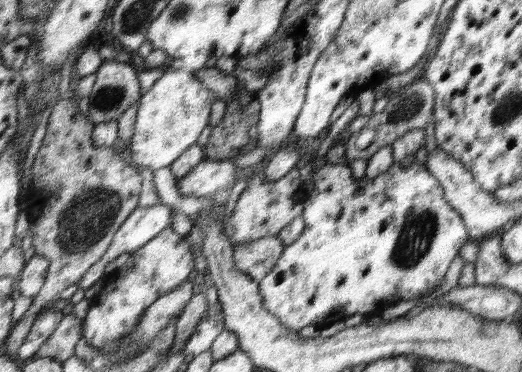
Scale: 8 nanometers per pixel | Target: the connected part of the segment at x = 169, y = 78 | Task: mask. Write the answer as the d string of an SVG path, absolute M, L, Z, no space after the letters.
M185 69L169 71L140 101L137 129L133 137L133 159L139 166L157 171L172 166L195 144L209 121L211 99L201 78L193 77Z

